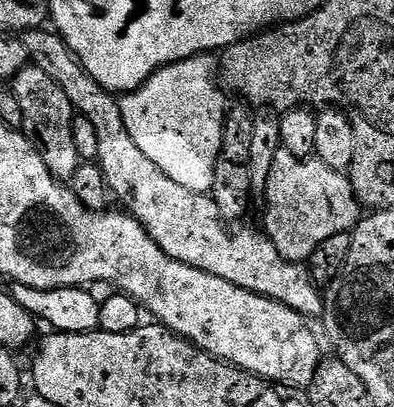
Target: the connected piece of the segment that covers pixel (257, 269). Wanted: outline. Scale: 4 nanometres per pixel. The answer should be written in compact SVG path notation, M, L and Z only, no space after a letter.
M39 28L25 35L24 41L30 53L31 63L40 67L44 72L48 72L48 76L52 76L52 80L56 80L56 84L64 88L64 96L68 96L75 111L81 117L86 118L88 124L92 124L96 132L98 148L97 166L102 169L109 193L115 199L118 197L126 205L123 206L125 213L135 218L146 229L148 236L152 236L152 240L156 240L159 248L172 260L208 272L212 276L220 276L228 280L228 284L236 284L236 288L244 288L248 292L259 294L261 298L271 298L273 302L279 302L292 308L307 320L317 319L324 309L324 294L319 283L314 281L309 269L301 262L284 260L284 256L276 252L272 240L267 238L261 229L231 229L226 219L220 216L220 210L216 208L214 199L209 193L201 194L200 191L185 186L182 183L185 181L172 176L164 176L164 172L160 172L160 168L156 168L156 164L152 164L152 160L148 160L148 156L140 152L140 148L136 148L136 140L132 140L128 132L128 124L124 124L124 116L118 107L119 99L104 89L92 75L87 74L84 67L78 63L78 57L68 48L66 41L57 32L47 30Z

